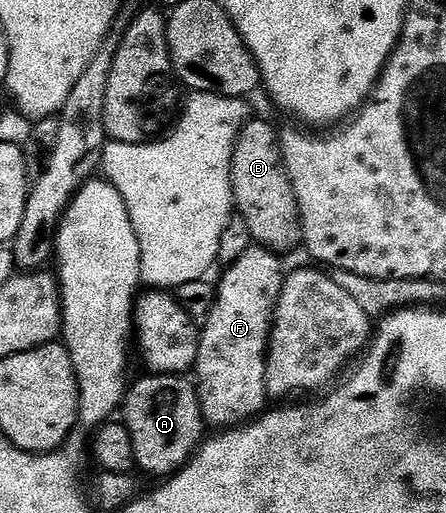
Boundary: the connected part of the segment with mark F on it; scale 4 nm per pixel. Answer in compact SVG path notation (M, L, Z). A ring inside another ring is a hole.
M252 247L237 259L237 263L222 270L223 278L217 281L215 302L208 311L198 334L198 349L193 366L194 380L197 382L199 406L203 420L212 430L226 431L242 427L248 421L254 421L268 408L267 384L267 350L271 340L271 321L275 318L275 304L281 295L285 268L278 256L262 247Z

